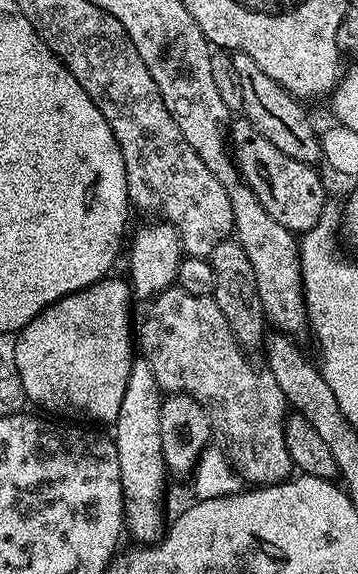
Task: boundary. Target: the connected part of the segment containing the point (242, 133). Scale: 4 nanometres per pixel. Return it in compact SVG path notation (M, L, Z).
M245 119L235 120L231 124L228 144L230 155L234 159L234 166L238 168L242 180L248 187L252 187L252 191L256 195L256 199L260 199L264 211L268 211L268 215L272 215L272 219L276 219L276 223L280 223L280 227L290 230L295 235L305 235L309 229L318 225L318 220L323 213L327 212L328 205L326 205L326 185L322 182L321 175L314 170L317 168L313 164L297 161L284 155L284 151L280 151L280 147L276 147L276 143L269 141L261 131L255 129L251 121Z

